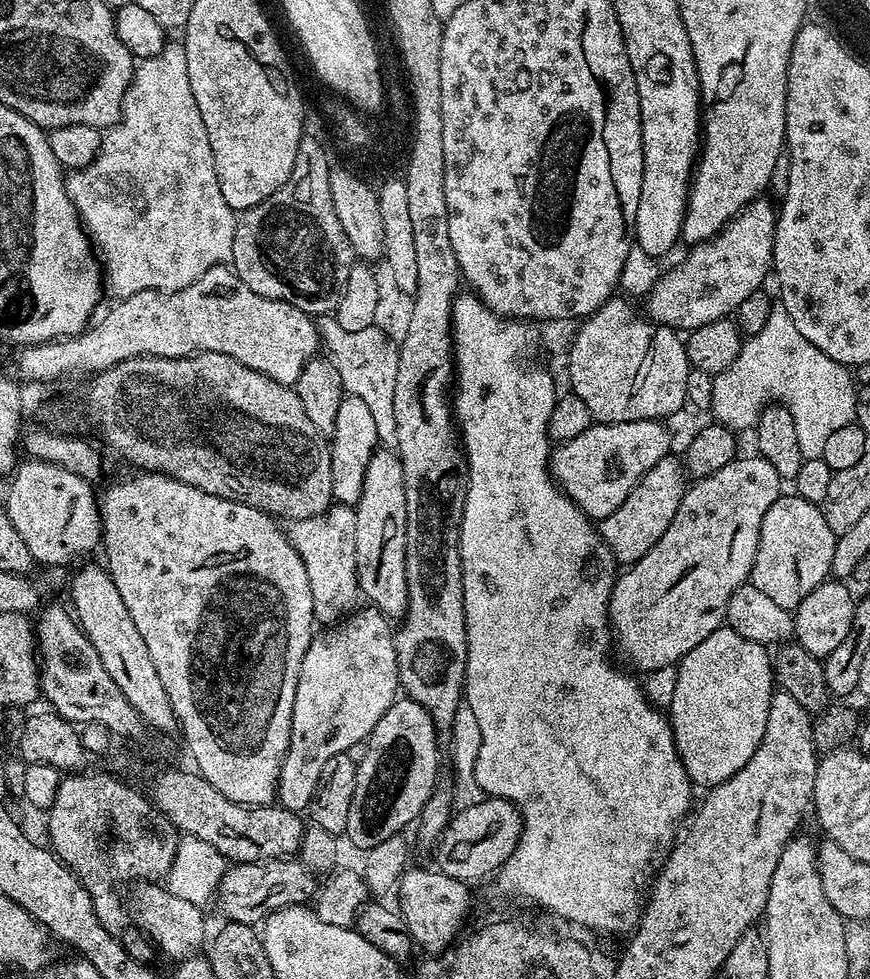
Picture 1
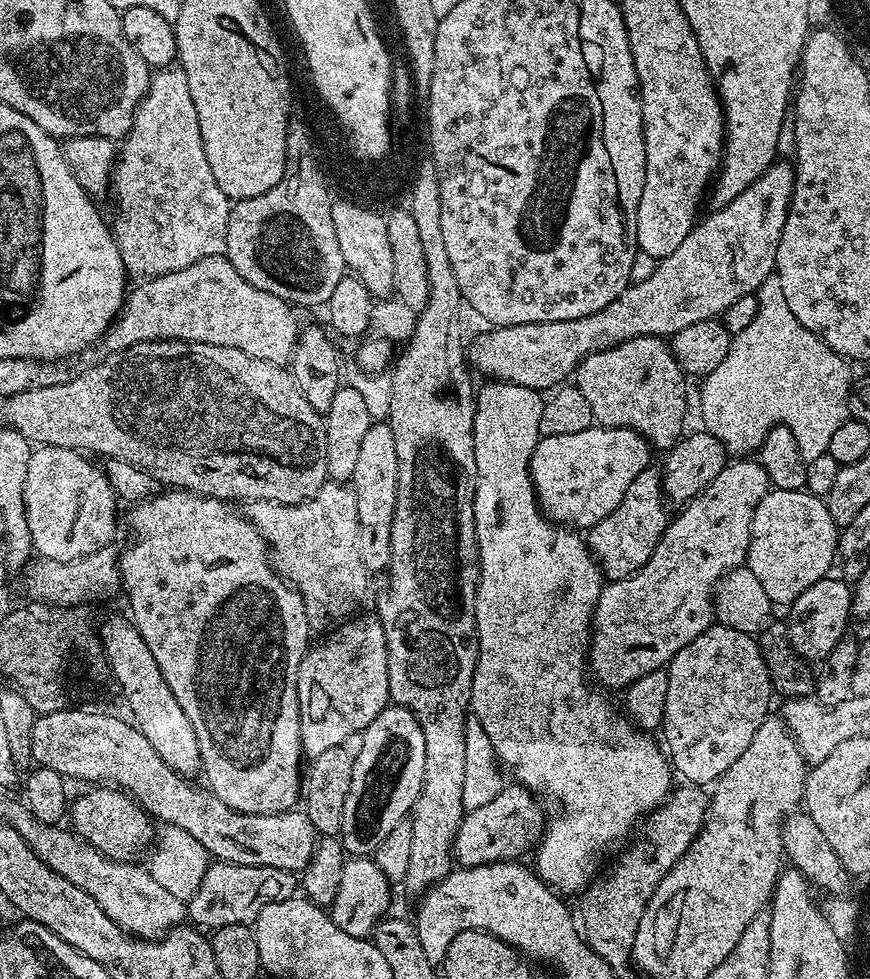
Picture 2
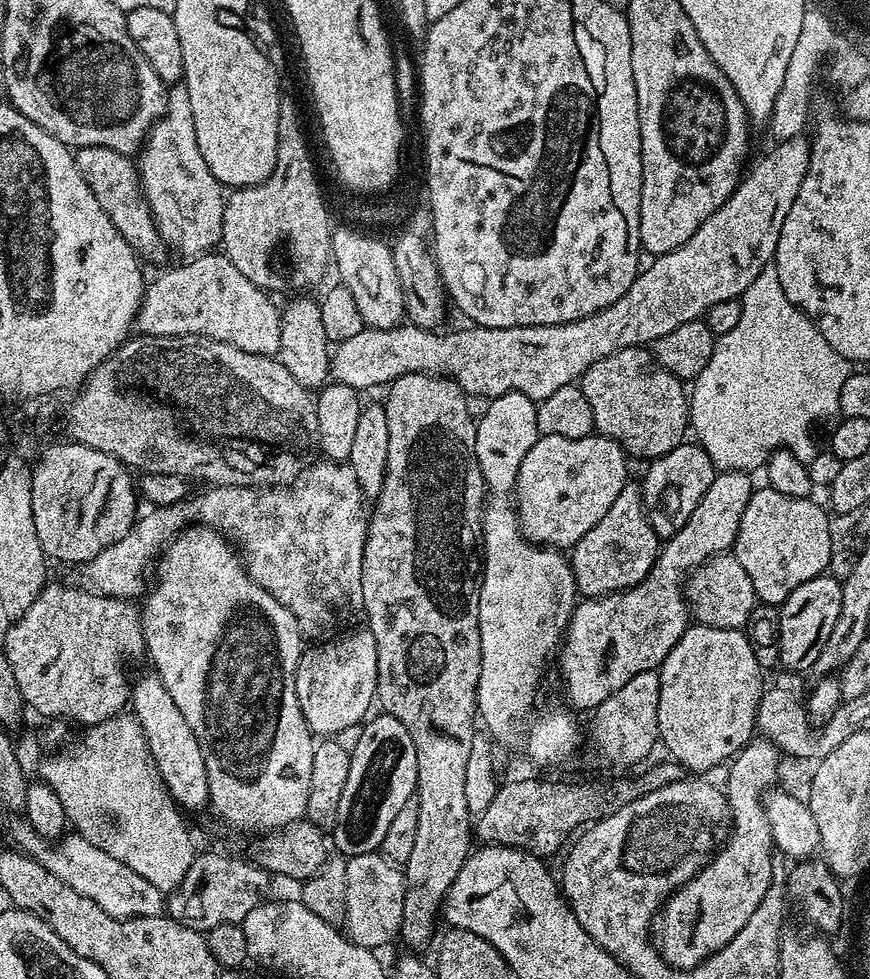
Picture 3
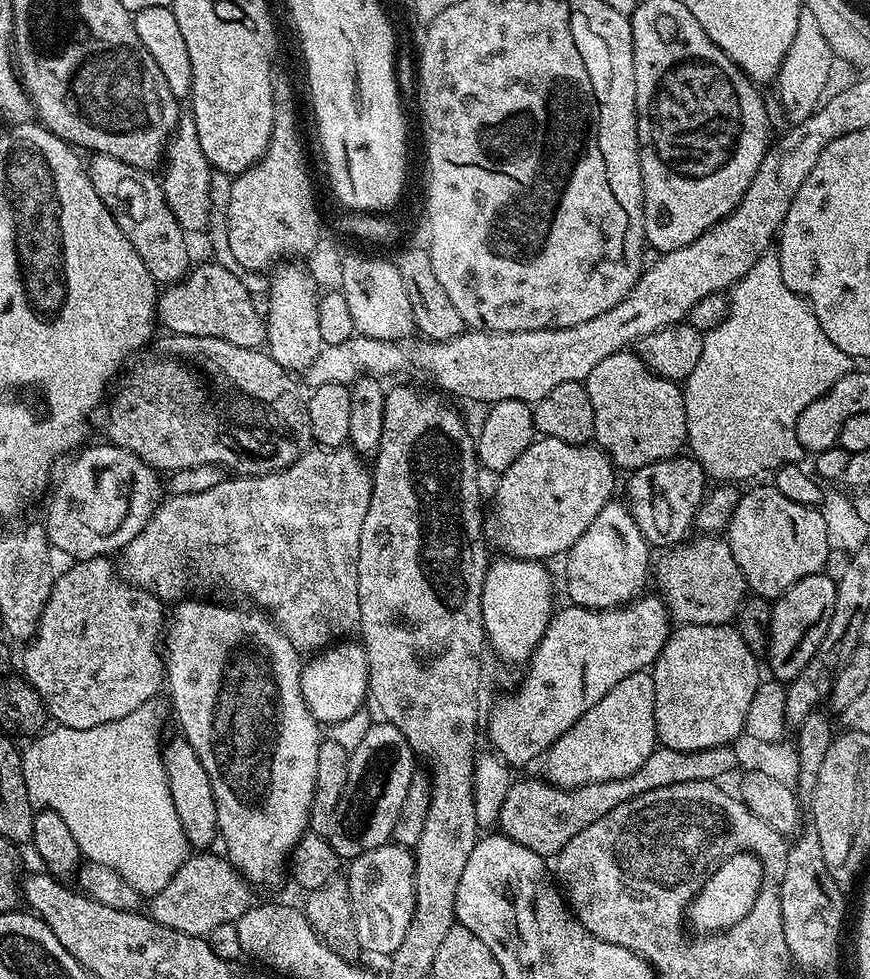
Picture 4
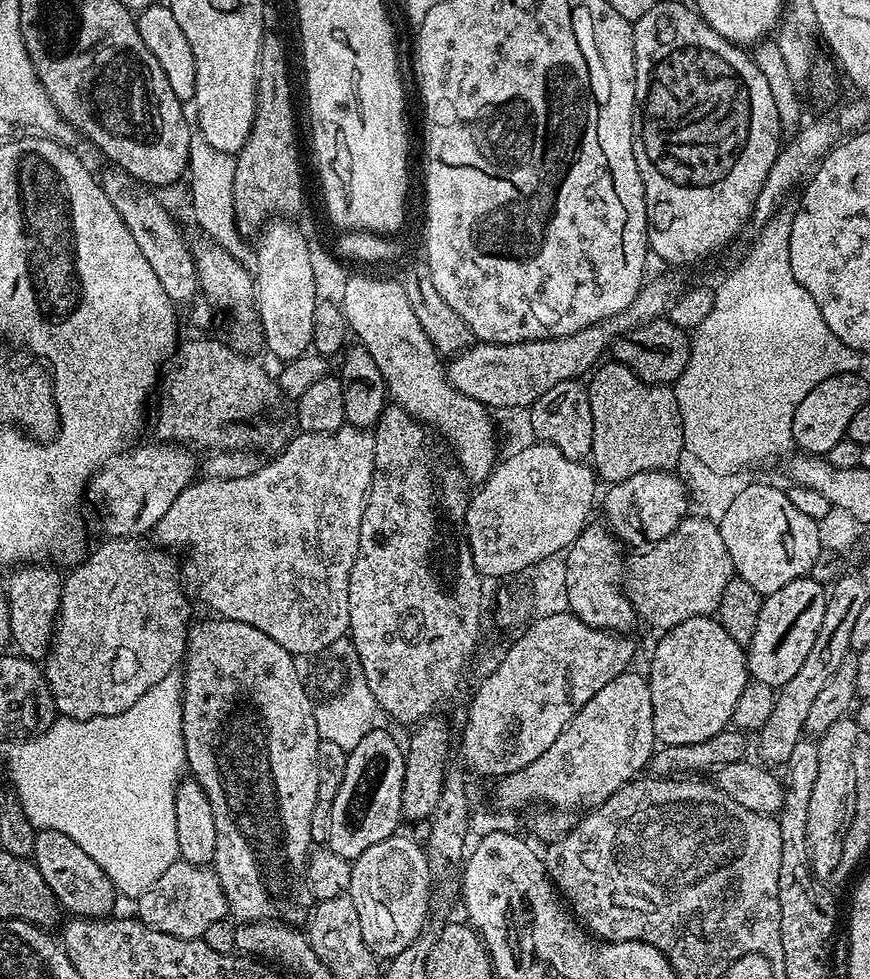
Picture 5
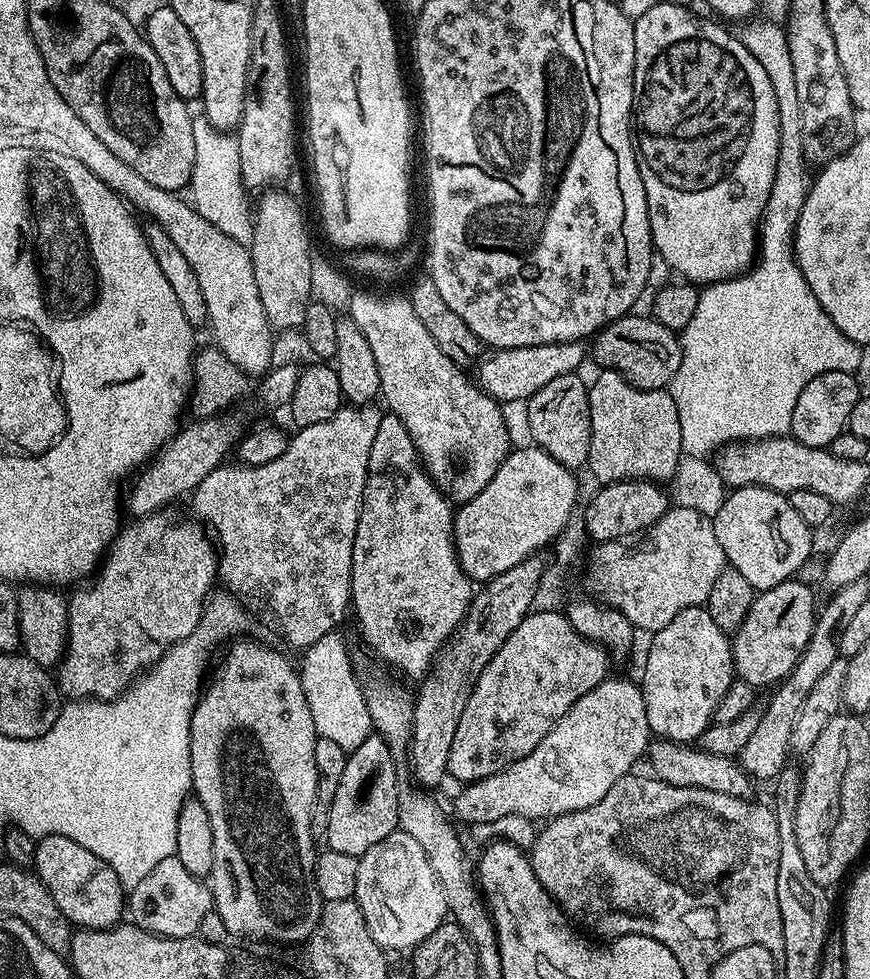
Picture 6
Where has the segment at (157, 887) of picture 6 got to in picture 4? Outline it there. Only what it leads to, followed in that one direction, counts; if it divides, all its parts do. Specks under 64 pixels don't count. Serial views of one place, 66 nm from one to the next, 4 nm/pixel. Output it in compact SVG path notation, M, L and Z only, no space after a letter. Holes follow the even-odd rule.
M200 850L189 855L170 882L166 882L166 886L151 897L152 919L182 934L207 937L216 926L235 922L246 909L253 907L253 889L248 881L227 858L214 853L212 850Z

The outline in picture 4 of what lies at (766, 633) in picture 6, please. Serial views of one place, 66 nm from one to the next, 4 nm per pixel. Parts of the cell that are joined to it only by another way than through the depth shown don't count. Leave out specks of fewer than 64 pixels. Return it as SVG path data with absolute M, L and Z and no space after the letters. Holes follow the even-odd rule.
M823 574L802 578L776 597L772 604L772 622L766 645L768 668L772 671L769 673L775 679L790 682L799 672L806 670L806 662L818 654L818 646L822 646L822 638L826 638L826 629L834 614L835 597L836 581Z

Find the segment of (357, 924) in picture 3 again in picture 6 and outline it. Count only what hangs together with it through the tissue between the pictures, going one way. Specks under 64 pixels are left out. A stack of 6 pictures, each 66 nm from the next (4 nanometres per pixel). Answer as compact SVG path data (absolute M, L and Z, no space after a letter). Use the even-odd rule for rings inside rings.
M399 830L370 846L370 850L358 858L358 886L354 899L362 910L362 918L366 918L370 938L389 953L407 953L418 947L446 920L442 886L434 874L434 866L430 866L426 858L426 850L422 850L410 834Z

